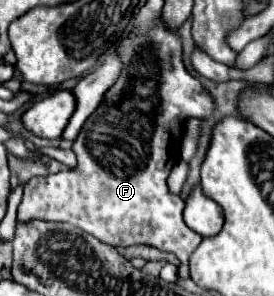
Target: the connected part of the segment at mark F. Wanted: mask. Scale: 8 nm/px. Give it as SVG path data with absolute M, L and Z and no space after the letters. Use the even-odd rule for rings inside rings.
M162 17L146 33L134 37L128 35L126 39L122 39L116 49L122 61L122 71L116 83L106 91L98 109L86 119L80 135L72 145L72 151L78 159L78 167L74 171L32 177L24 185L24 197L18 207L18 219L70 223L112 247L134 243L154 245L160 251L174 253L180 261L180 279L188 279L188 257L200 245L202 237L194 233L190 227L186 227L186 223L182 221L184 201L168 191L166 177L178 159L178 139L182 135L186 117L206 119L214 113L216 103L208 89L184 67L180 33L172 31Z

